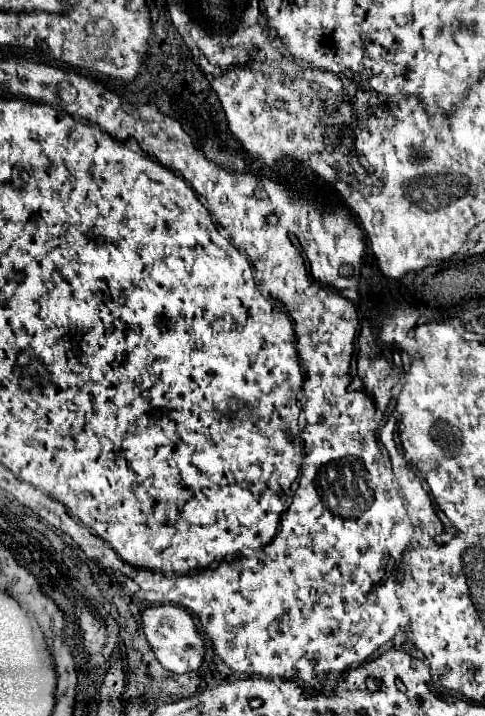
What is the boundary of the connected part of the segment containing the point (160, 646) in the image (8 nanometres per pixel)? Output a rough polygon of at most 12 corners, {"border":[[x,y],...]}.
{"border":[[176,604],[142,612],[158,662],[196,672],[204,642],[192,616]]}

